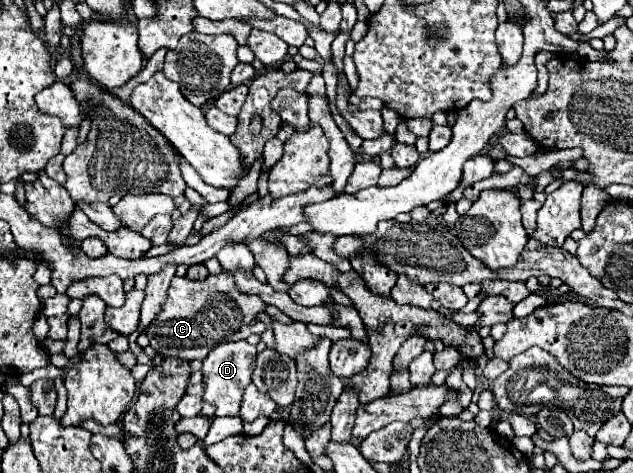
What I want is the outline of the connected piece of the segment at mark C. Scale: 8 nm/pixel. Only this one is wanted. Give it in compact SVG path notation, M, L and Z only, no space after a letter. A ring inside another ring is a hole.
M221 273L217 277L209 275L205 281L173 277L165 305L145 335L149 337L149 345L161 355L179 357L183 361L205 359L219 343L247 339L251 335L249 327L261 311L265 311L265 303L257 295L239 293L229 273Z

